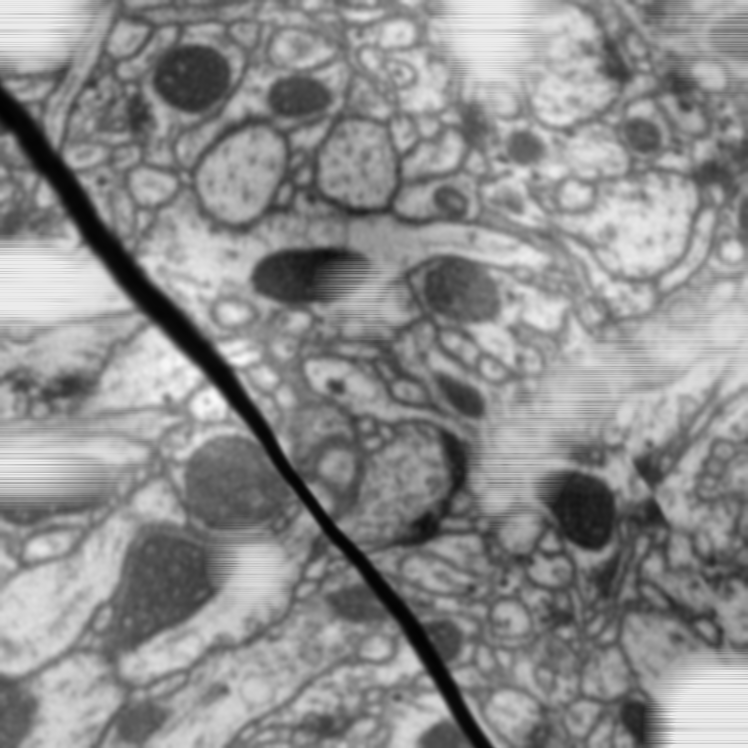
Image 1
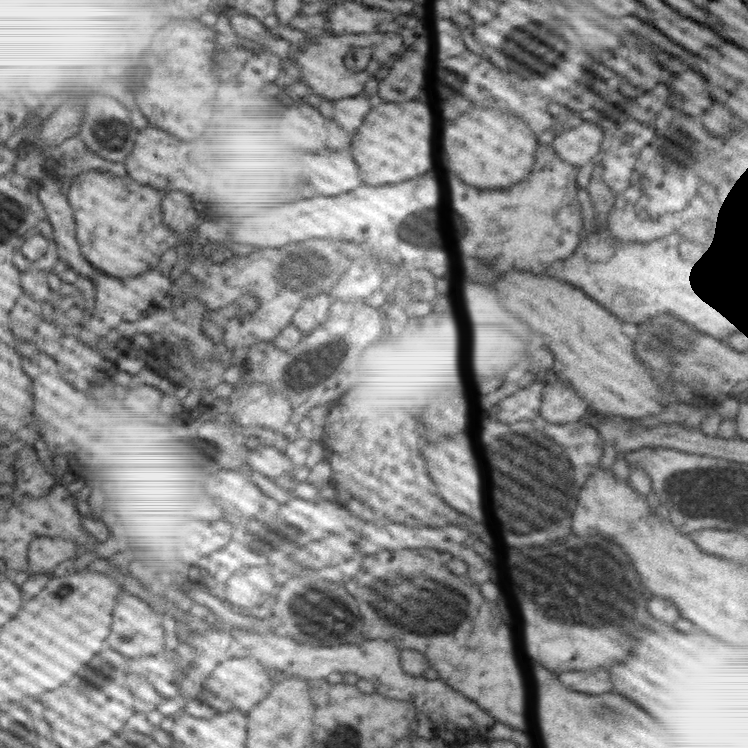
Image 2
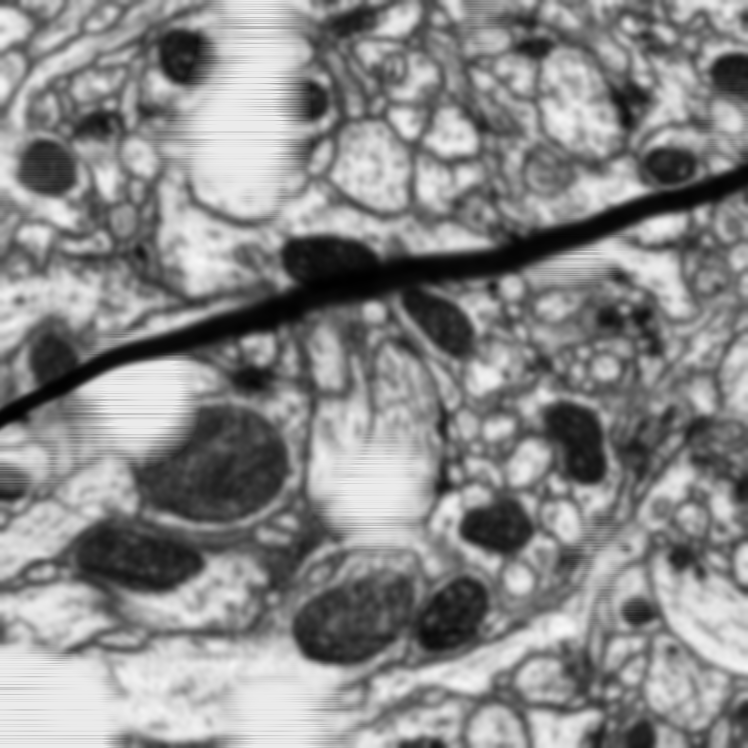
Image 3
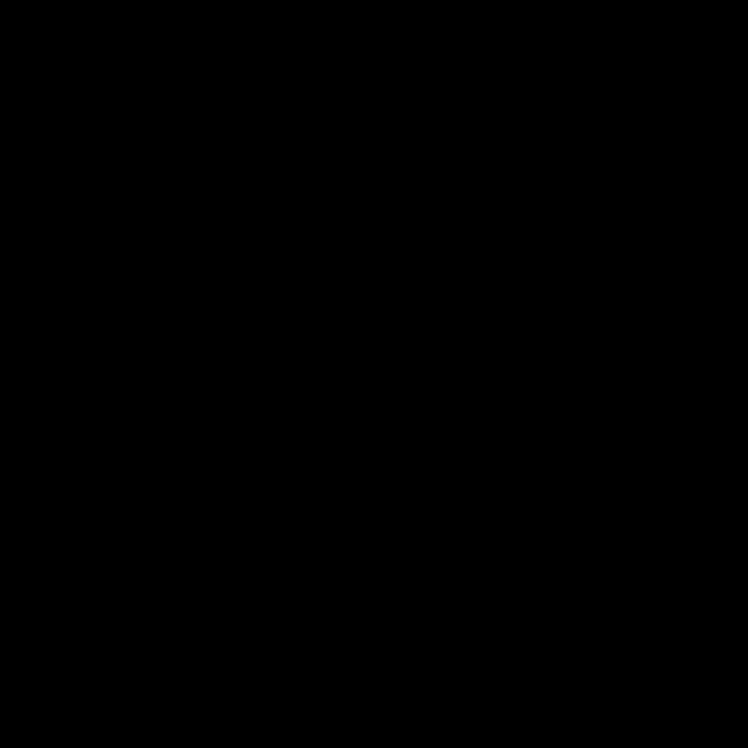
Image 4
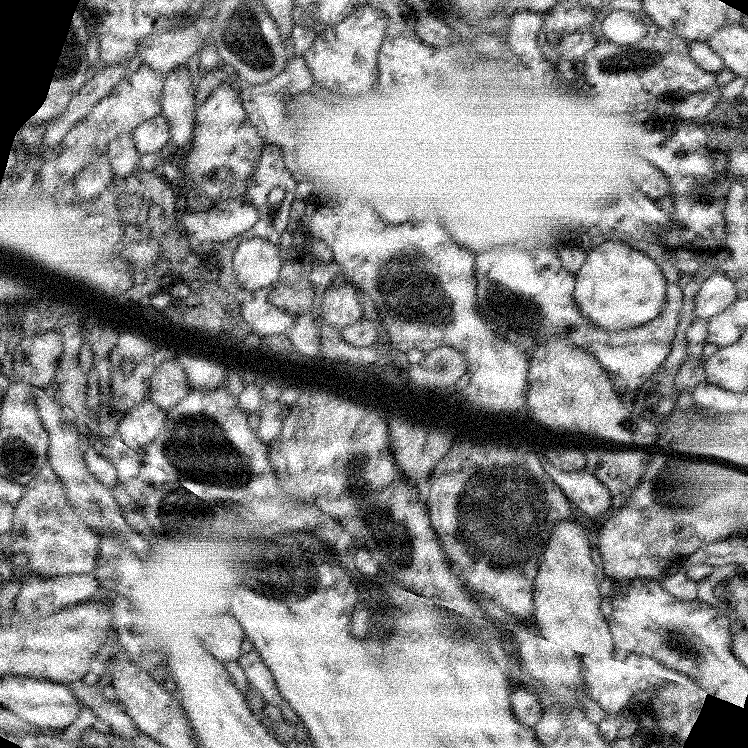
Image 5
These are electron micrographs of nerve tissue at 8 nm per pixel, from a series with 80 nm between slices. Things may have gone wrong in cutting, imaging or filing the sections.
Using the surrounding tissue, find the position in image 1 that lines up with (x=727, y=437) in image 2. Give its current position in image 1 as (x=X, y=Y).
(x=36, y=424)

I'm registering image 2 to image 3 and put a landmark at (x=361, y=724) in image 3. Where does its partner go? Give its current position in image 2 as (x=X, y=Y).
(x=400, y=694)

